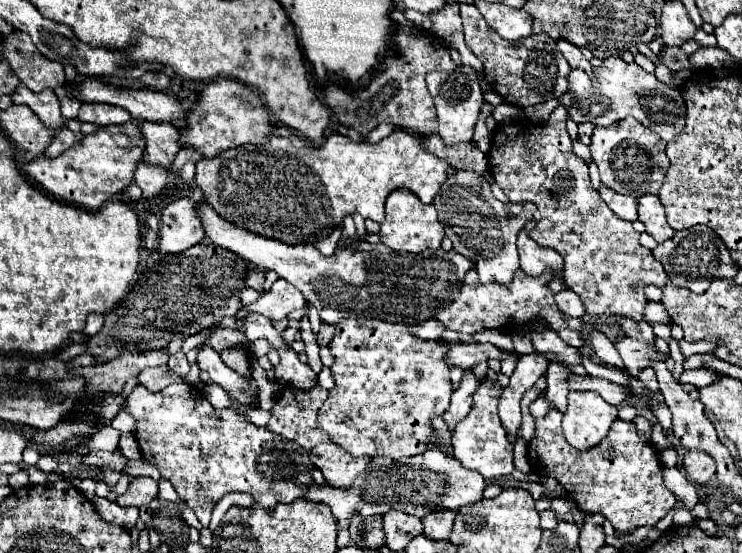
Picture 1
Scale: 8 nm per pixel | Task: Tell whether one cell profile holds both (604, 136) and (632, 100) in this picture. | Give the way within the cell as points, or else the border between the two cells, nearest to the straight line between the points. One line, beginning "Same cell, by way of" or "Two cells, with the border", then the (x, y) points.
Two cells, with the border (594, 126), (610, 127), (613, 123), (618, 123), (630, 117), (657, 133), (666, 142)

